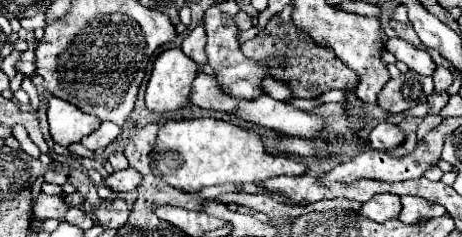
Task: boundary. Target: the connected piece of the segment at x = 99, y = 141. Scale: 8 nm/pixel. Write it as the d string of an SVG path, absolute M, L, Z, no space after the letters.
M102 122L98 130L94 130L92 134L88 134L82 144L90 150L96 150L96 148L106 148L108 144L112 144L116 140L116 136L120 134L120 128L114 126L114 122Z

